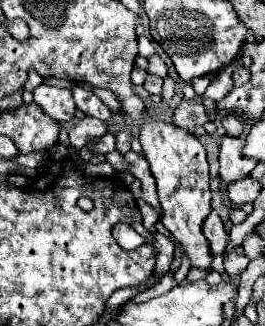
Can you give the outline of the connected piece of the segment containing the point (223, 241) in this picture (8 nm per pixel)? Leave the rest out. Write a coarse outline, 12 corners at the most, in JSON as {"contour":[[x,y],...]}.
{"contour":[[217,211],[203,221],[213,255],[225,253],[229,235]]}

